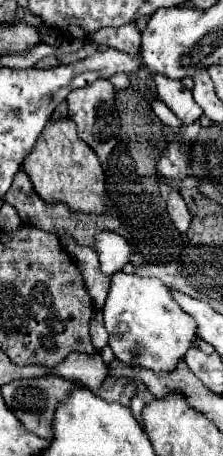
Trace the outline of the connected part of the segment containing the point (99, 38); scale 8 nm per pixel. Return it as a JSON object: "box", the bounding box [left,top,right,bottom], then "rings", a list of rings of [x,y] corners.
{"box":[89,22,141,54],"rings":[[[127,22],[119,28],[97,30],[97,34],[89,34],[89,38],[99,46],[111,46],[117,50],[125,50],[129,54],[135,54],[141,44],[141,32],[137,30],[135,22]]]}

